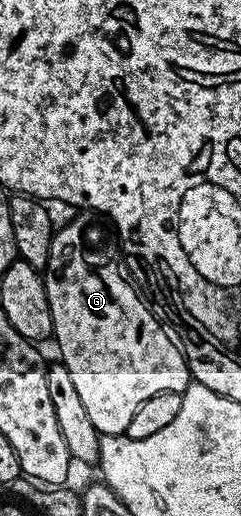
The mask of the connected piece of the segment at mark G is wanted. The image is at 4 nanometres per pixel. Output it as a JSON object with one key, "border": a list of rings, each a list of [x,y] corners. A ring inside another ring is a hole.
{"border":[[[83,217],[68,225],[60,224],[51,244],[43,282],[55,324],[53,341],[59,344],[59,353],[63,356],[60,357],[61,364],[73,378],[73,387],[77,387],[77,395],[95,430],[100,435],[117,437],[126,434],[129,423],[147,400],[162,393],[181,395],[192,384],[193,378],[182,348],[161,324],[160,318],[151,312],[150,304],[140,296],[136,286],[125,276],[121,268],[120,246],[116,238],[108,233]]]}

